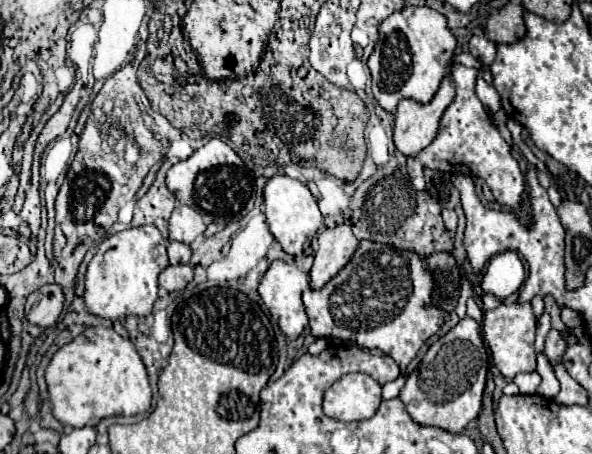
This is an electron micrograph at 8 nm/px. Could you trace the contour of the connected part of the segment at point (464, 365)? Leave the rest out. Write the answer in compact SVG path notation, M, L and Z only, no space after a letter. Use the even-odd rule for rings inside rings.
M464 318L446 336L438 338L428 348L418 370L406 378L400 400L404 402L408 414L416 424L460 434L468 426L468 422L476 420L480 414L486 370L488 352L482 342L480 326L472 318Z

